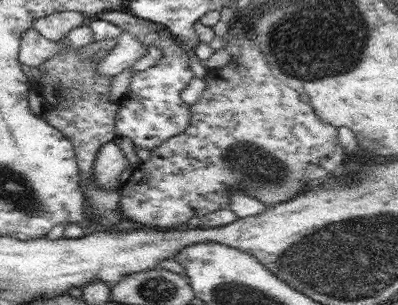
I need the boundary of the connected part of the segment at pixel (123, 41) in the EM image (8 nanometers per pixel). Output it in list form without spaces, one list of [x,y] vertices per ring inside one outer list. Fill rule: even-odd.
[[[123,34],[115,47],[110,49],[105,57],[99,59],[97,72],[99,76],[105,76],[105,78],[115,76],[133,65],[146,53],[147,49],[142,48],[141,41],[132,35]]]

